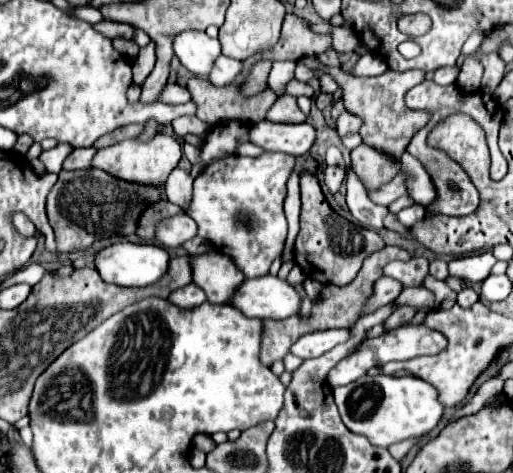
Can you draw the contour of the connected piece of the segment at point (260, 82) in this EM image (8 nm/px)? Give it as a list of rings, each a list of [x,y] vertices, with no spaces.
[[[259,60],[259,62],[253,64],[251,72],[243,80],[243,88],[241,88],[243,96],[255,96],[255,94],[259,94],[259,92],[269,88],[267,76],[269,76],[271,67],[272,61],[270,60]]]

